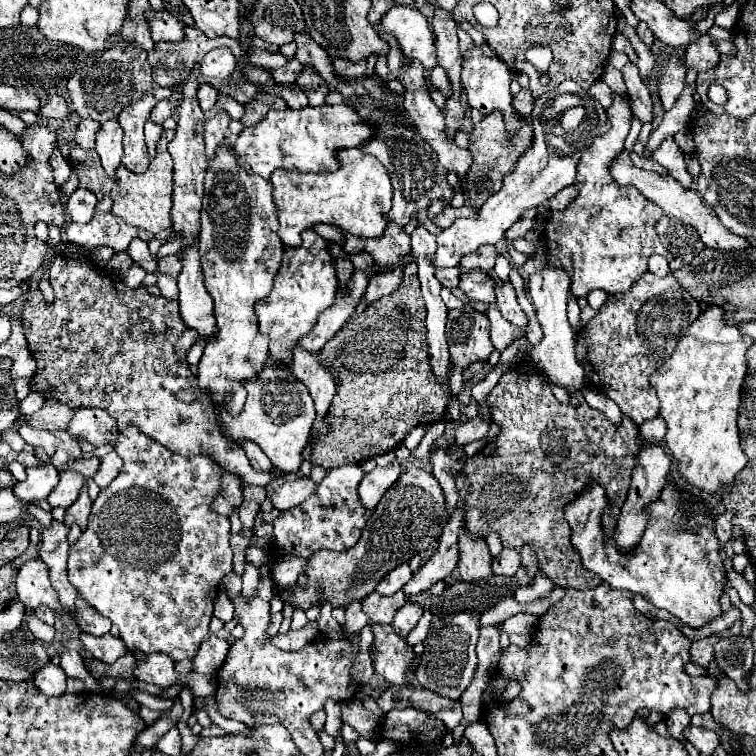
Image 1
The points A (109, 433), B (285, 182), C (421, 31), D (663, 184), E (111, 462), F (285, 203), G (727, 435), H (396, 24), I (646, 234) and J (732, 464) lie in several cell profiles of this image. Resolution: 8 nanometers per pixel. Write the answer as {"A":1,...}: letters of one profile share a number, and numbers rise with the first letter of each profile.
{"A":1,"B":2,"C":3,"D":4,"E":5,"F":2,"G":6,"H":3,"I":7,"J":6}

